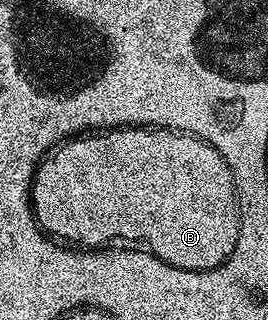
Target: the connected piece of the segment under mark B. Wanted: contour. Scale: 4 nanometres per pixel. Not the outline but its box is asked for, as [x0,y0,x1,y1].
[31,125,241,271]

